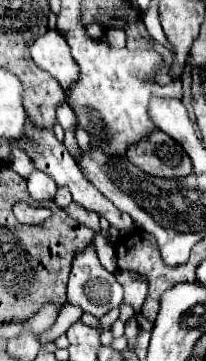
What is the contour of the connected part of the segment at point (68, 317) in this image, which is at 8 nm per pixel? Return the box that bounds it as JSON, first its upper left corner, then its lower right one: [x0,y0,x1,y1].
[39,305,83,343]

